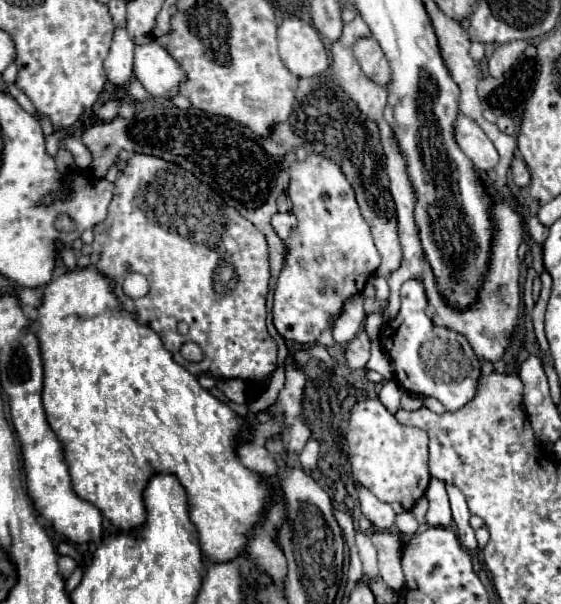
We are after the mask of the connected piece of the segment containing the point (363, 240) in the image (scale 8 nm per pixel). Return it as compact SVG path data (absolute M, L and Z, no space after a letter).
M309 153L307 159L293 161L289 165L289 175L291 181L287 195L293 203L291 213L297 217L297 227L285 239L285 263L277 279L277 289L273 299L273 323L287 341L309 345L317 343L319 335L325 329L329 329L343 313L343 305L353 295L363 291L369 275L379 267L379 253L375 249L371 231L359 213L355 191L335 161L319 153Z

